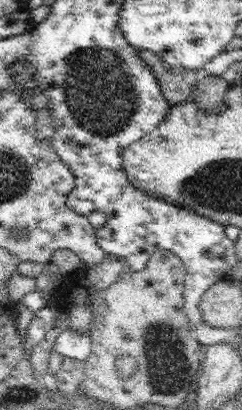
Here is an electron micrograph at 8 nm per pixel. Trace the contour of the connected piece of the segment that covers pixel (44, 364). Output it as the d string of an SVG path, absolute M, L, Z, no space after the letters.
M55 319L55 324L47 332L45 340L33 347L29 356L29 362L32 363L35 373L40 376L45 388L53 393L58 391L58 386L56 385L56 375L51 375L48 371L48 361L51 351L54 350L56 337L63 331L59 328L59 325L60 321Z

